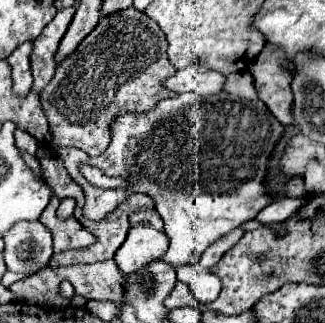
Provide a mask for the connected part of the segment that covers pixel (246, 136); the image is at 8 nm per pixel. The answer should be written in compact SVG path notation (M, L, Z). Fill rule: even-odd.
M226 92L214 96L198 94L178 94L174 98L160 100L150 112L142 114L120 114L110 124L110 146L96 158L86 156L76 148L54 148L54 154L66 164L68 174L84 190L84 216L90 222L99 221L118 208L130 194L140 192L154 198L156 212L164 220L164 232L170 240L168 252L162 256L164 262L178 268L182 264L198 264L202 252L220 236L228 234L232 228L256 220L258 212L272 202L266 186L268 158L272 156L278 140L284 134L284 126L270 114L270 110L258 100L246 100L240 96L230 96ZM76 162L90 162L92 166L104 170L108 176L126 176L128 186L118 190L100 190L90 186L80 174Z

